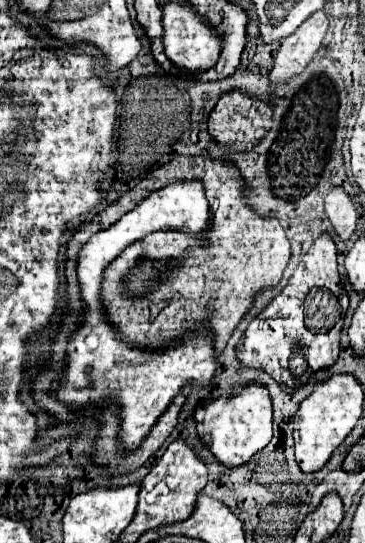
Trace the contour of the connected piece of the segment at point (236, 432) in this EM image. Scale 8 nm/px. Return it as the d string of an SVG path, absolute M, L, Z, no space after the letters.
M249 382L235 388L233 396L231 392L225 392L221 398L207 398L197 406L195 422L199 438L217 456L217 460L225 466L239 466L271 442L273 406L269 390L261 382Z

